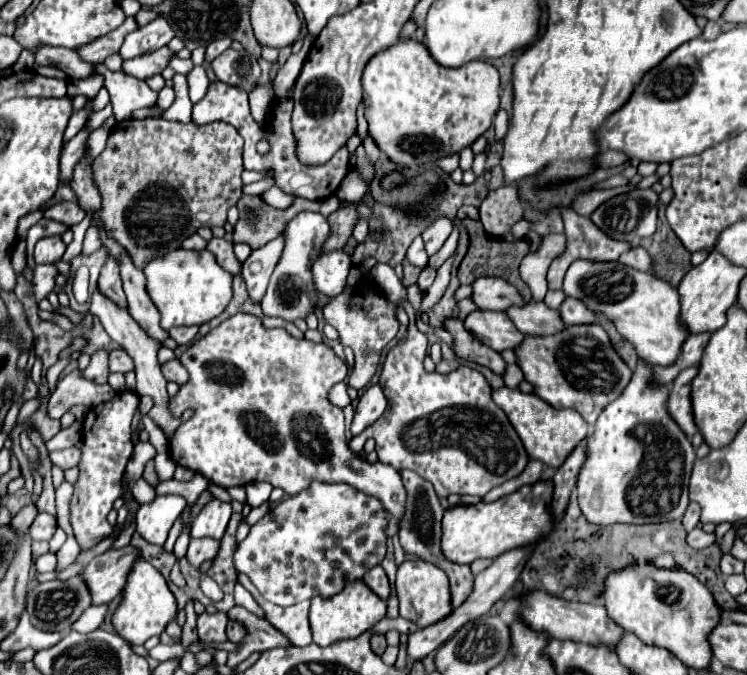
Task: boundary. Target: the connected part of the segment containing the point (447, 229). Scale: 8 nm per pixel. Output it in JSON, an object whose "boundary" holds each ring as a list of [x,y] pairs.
{"boundary":[[[440,218],[436,220],[434,224],[430,224],[424,232],[422,232],[422,238],[424,238],[424,246],[426,246],[426,252],[428,256],[434,256],[442,244],[446,242],[446,238],[450,236],[452,232],[452,222],[446,220],[446,218]]]}

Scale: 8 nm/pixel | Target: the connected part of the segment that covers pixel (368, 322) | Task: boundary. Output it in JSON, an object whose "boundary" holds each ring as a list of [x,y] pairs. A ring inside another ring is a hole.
{"boundary":[[[360,280],[360,284],[354,290],[350,290],[350,286],[346,284],[346,288],[338,296],[330,298],[328,304],[322,306],[324,320],[336,328],[340,344],[352,348],[352,352],[354,352],[356,364],[348,378],[348,384],[354,386],[356,390],[366,388],[366,384],[376,374],[382,350],[398,334],[400,322],[396,318],[396,310],[398,310],[398,306],[394,302],[390,302],[386,296],[382,296],[378,290],[378,284],[372,280],[368,280],[368,282]]]}

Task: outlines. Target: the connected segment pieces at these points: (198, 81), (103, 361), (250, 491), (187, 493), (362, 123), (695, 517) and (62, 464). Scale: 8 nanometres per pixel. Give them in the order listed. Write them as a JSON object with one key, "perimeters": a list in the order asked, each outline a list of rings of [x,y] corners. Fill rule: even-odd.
{"perimeters":[[[[194,66],[194,68],[190,70],[190,74],[188,74],[190,100],[192,100],[192,102],[198,102],[198,100],[206,94],[208,84],[210,84],[210,80],[208,80],[208,76],[206,76],[204,66]]],[[[104,350],[94,352],[90,364],[84,370],[80,370],[80,372],[82,372],[82,376],[86,380],[104,384],[108,380],[108,374],[110,374],[110,370],[108,370],[108,352],[104,352]]],[[[250,482],[244,486],[246,488],[246,494],[248,494],[248,504],[250,506],[260,506],[268,500],[270,492],[272,492],[272,486],[268,482]]],[[[192,478],[190,482],[178,482],[178,480],[168,480],[168,482],[160,482],[156,488],[156,492],[176,492],[180,496],[184,496],[188,500],[188,504],[192,504],[198,494],[202,492],[202,480],[200,478]]],[[[363,100],[358,105],[357,122],[358,122],[357,131],[358,131],[358,134],[360,136],[361,141],[363,141],[366,138],[367,134],[368,134],[368,123],[367,123],[367,120],[364,116]]],[[[690,502],[686,514],[682,516],[682,524],[684,524],[684,528],[690,532],[694,526],[698,526],[698,522],[700,522],[700,504]]],[[[72,446],[72,448],[66,448],[66,450],[50,452],[50,458],[52,458],[54,466],[58,466],[62,470],[68,470],[68,468],[78,466],[78,462],[80,462],[80,450],[76,446]]]]}

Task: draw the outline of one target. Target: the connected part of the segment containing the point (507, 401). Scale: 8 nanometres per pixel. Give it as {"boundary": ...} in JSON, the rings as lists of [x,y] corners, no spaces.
{"boundary":[[[502,386],[492,390],[492,400],[506,412],[510,424],[518,432],[522,444],[526,446],[528,456],[544,462],[546,466],[562,466],[564,458],[572,452],[572,448],[588,436],[588,424],[576,410],[556,410],[536,394],[524,394],[518,388],[512,390],[508,386]]]}

